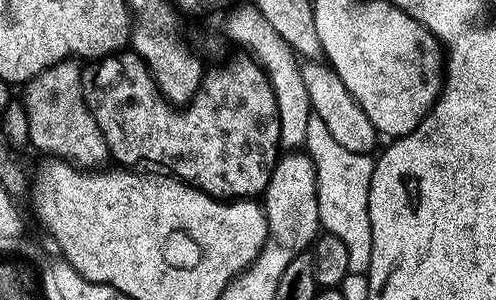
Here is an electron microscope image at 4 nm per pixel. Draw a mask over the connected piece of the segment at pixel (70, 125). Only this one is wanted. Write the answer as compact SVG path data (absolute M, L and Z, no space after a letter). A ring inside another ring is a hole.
M70 59L52 65L47 71L35 75L24 86L23 104L27 111L29 145L53 159L68 161L86 171L96 170L110 160L109 148L99 131L99 123L91 115L85 102L83 73L76 60Z

